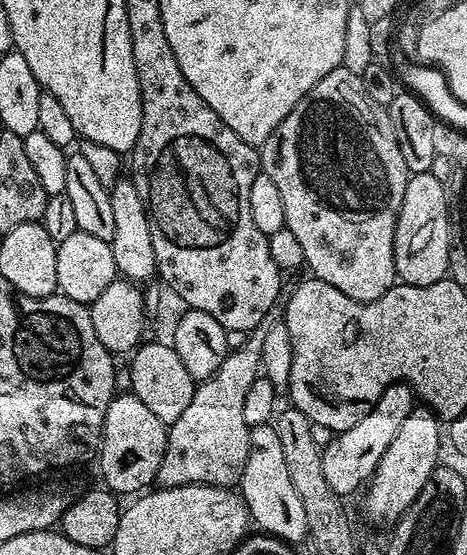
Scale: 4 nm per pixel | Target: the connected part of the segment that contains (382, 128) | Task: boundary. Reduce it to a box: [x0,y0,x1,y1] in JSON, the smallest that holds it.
[260,70,411,302]

